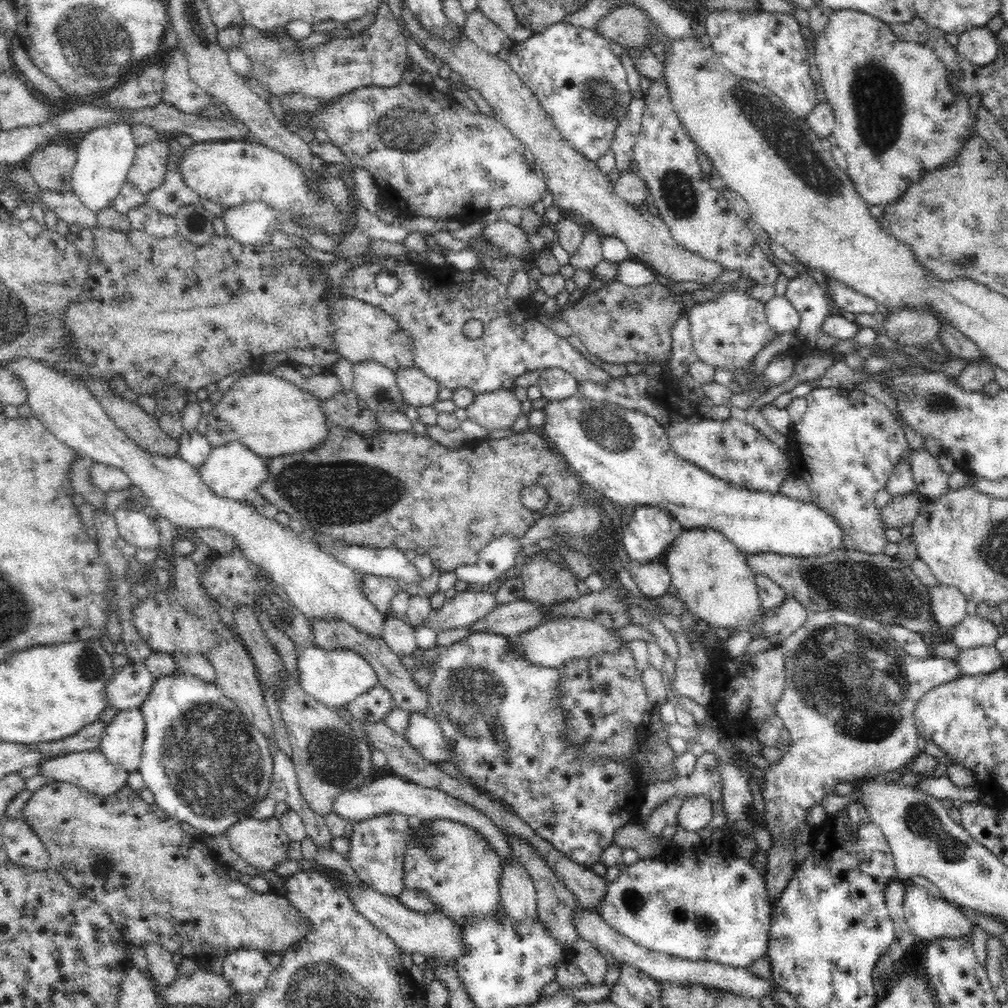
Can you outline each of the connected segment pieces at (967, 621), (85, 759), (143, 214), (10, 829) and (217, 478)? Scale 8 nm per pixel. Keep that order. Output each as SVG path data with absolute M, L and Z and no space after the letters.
M967 614L954 626L948 640L954 642L962 650L992 646L1001 636L996 627L994 623L986 619Z
M100 751L72 752L72 754L49 757L42 764L38 764L38 767L41 770L39 774L50 778L51 781L69 782L84 787L86 791L100 797L110 797L122 790L127 786L126 780L129 774L122 767L110 763Z
M144 204L132 208L127 215L131 230L144 231L155 237L171 237L177 233L174 217L156 211L151 205Z
M22 815L2 821L1 837L9 860L32 868L50 868L50 857L40 837Z
M231 442L219 447L212 447L202 468L197 470L200 471L200 477L204 484L210 487L212 494L216 493L216 495L230 500L246 501L247 495L256 491L256 488L259 488L260 484L263 484L264 480L268 478L268 460L268 457L256 455L252 449L248 449L242 443Z

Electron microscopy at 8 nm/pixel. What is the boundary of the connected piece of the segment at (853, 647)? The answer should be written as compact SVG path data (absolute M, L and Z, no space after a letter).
M843 610L809 611L806 622L779 647L785 657L785 687L775 712L790 734L785 751L776 764L764 770L764 824L772 834L772 848L766 870L766 892L772 907L796 872L794 844L790 836L806 824L806 814L812 806L820 804L840 782L856 778L874 778L909 766L921 753L918 749L919 732L915 723L915 706L932 688L952 682L963 676L959 664L946 658L916 661L889 636L889 625L882 625L870 617L857 616Z

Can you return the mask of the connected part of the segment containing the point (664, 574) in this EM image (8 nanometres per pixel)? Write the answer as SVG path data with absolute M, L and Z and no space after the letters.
M630 559L630 568L627 572L646 597L656 598L669 594L671 577L662 561L638 565Z

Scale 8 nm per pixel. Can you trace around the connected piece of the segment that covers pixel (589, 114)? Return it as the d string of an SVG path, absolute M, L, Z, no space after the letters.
M563 20L533 33L524 42L514 42L506 58L512 71L538 98L542 109L551 117L560 134L588 160L598 160L611 150L616 127L629 114L633 96L628 85L627 70L621 58L610 50L609 40L594 30L574 26Z

